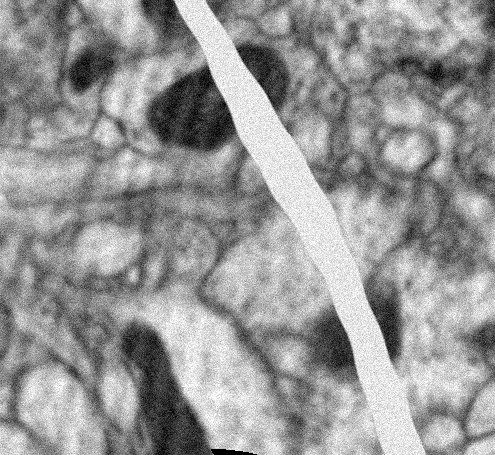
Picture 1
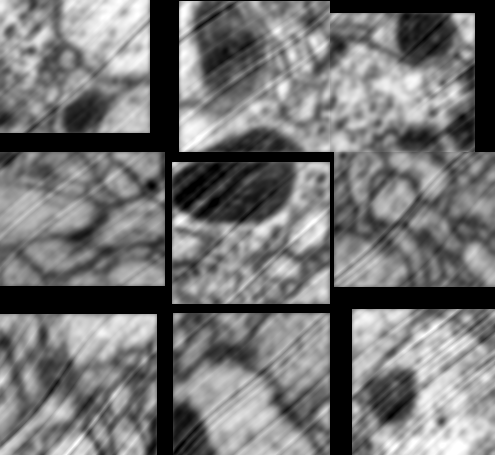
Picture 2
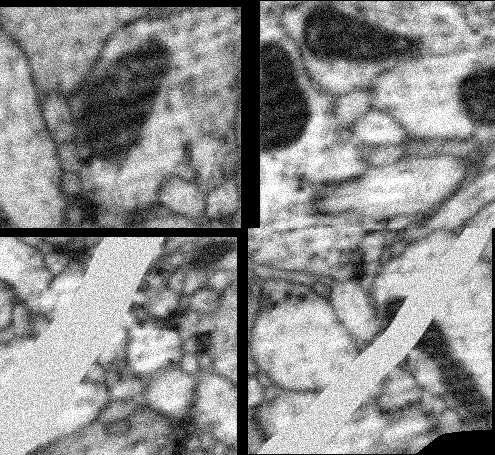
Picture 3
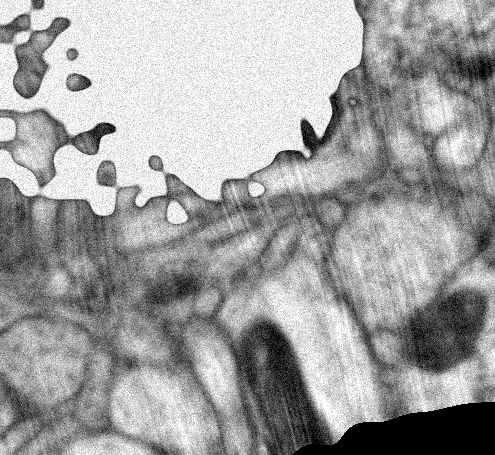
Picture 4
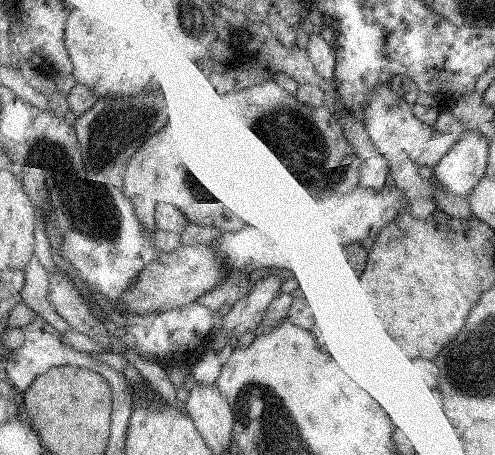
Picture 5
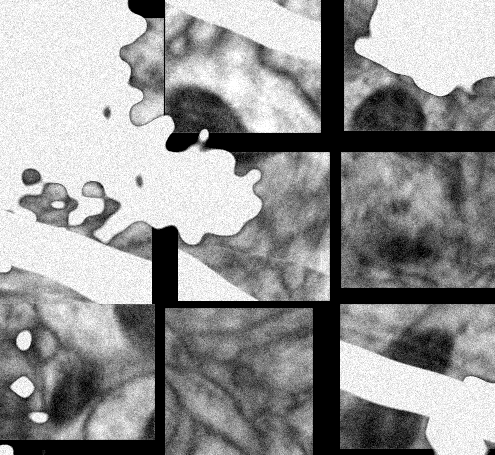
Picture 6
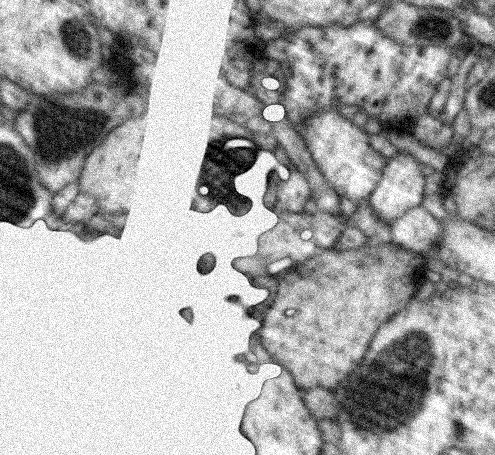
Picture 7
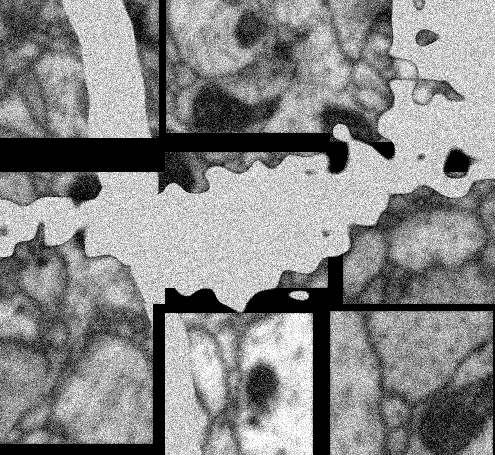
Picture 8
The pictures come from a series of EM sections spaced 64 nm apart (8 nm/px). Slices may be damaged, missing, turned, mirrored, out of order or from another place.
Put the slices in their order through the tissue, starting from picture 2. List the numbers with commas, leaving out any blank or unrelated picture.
2, 1, 6, 4, 5, 7, 3, 8

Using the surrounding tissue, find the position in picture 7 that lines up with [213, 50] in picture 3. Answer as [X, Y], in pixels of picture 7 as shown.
[478, 334]

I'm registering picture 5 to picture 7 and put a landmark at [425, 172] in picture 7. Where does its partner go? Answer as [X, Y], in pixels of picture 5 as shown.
[491, 138]

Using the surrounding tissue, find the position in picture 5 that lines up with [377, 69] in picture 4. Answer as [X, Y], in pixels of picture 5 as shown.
[356, 102]

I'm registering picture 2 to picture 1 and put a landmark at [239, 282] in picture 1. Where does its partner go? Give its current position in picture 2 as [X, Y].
[277, 339]

